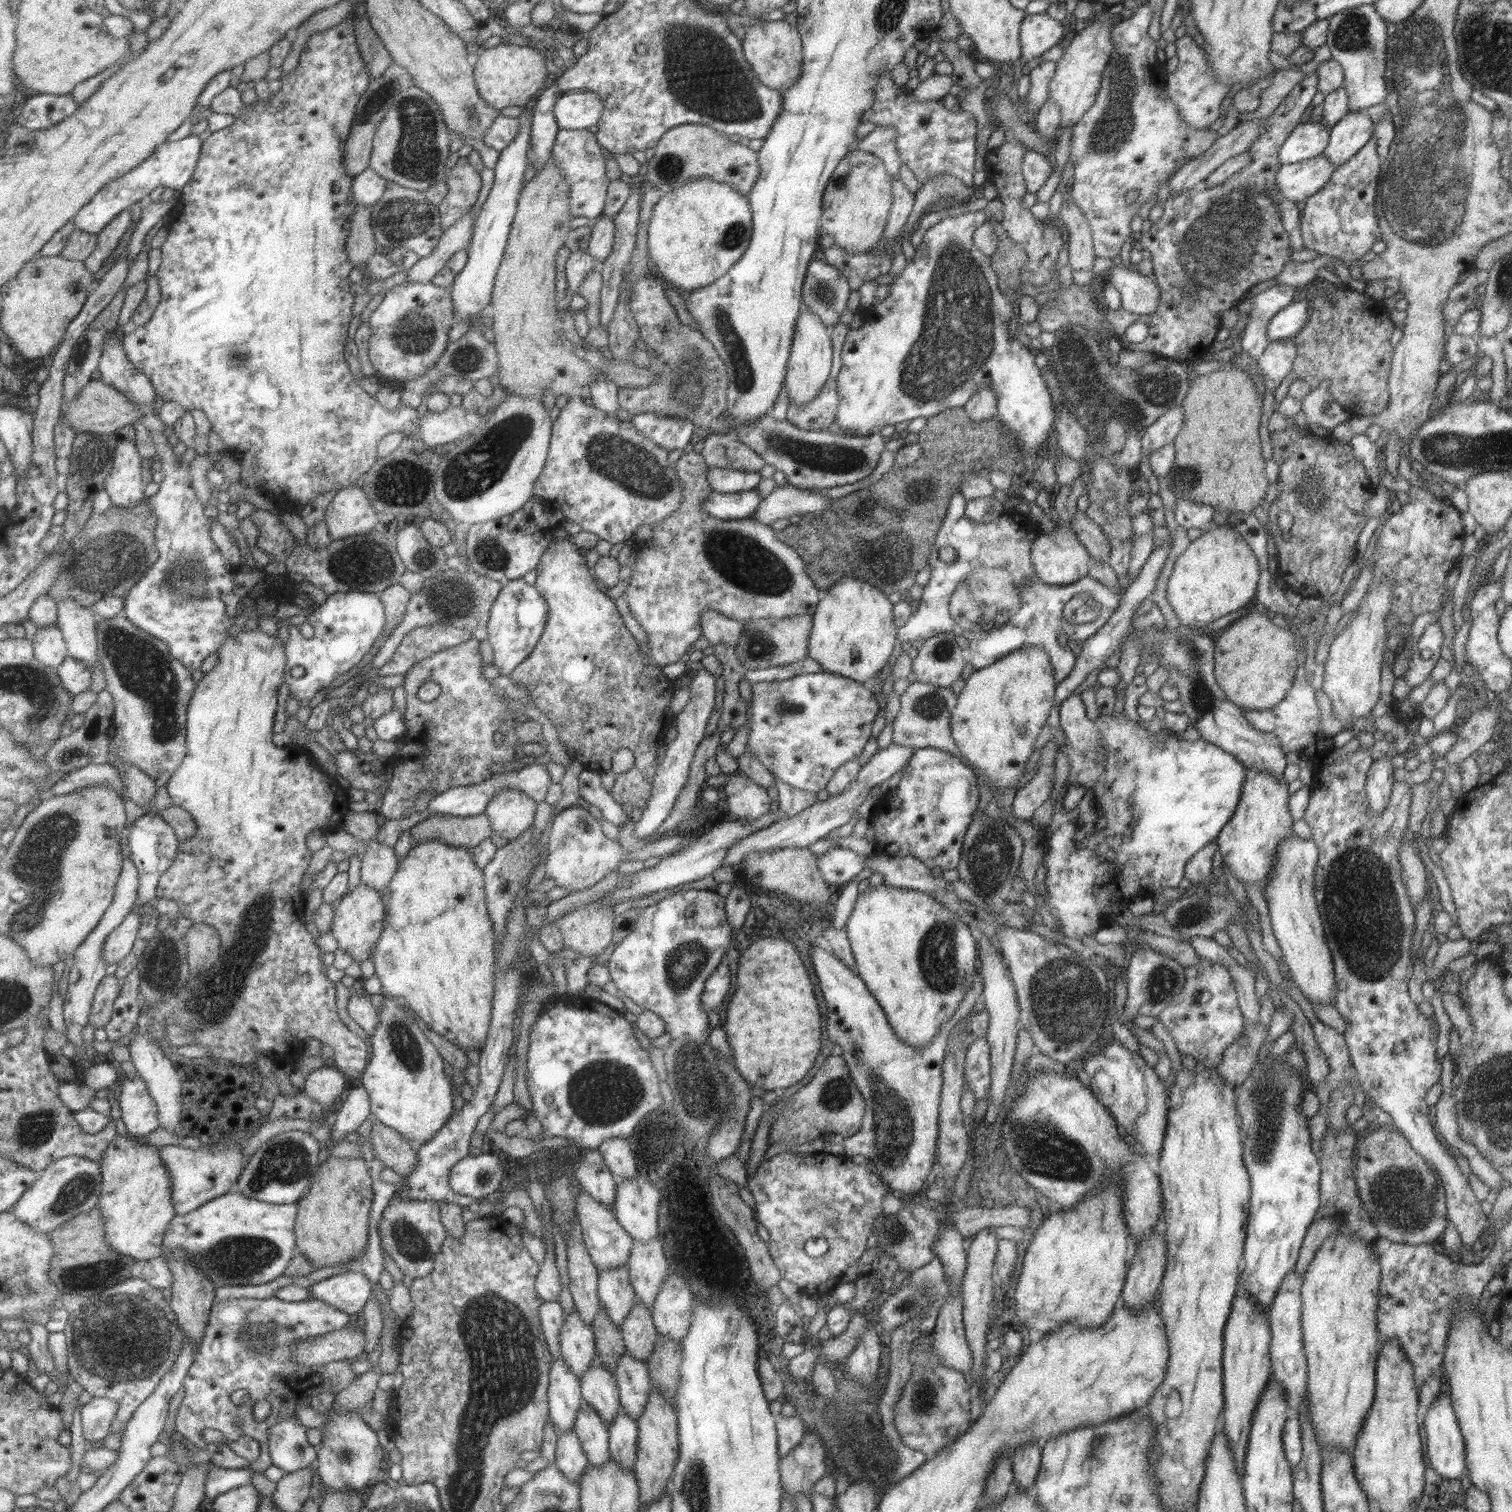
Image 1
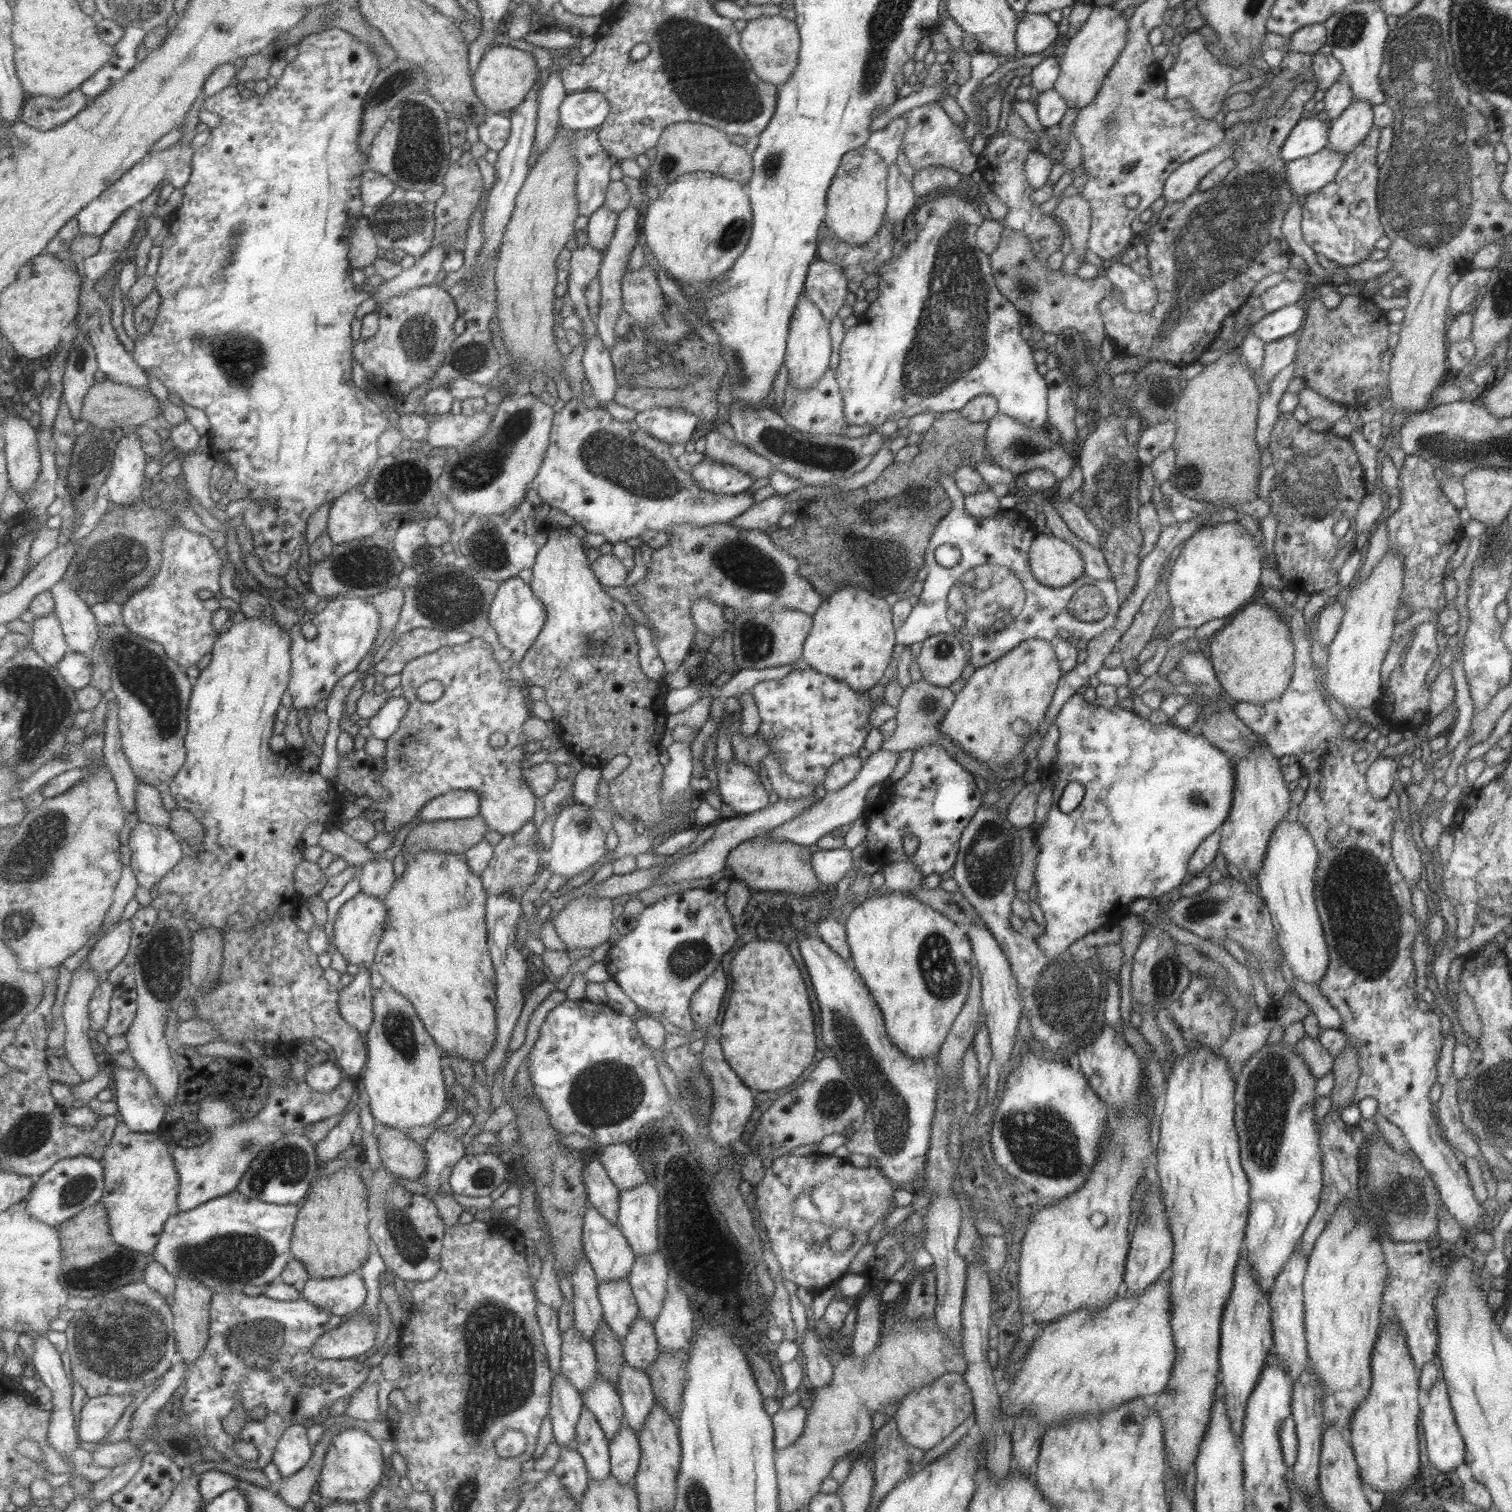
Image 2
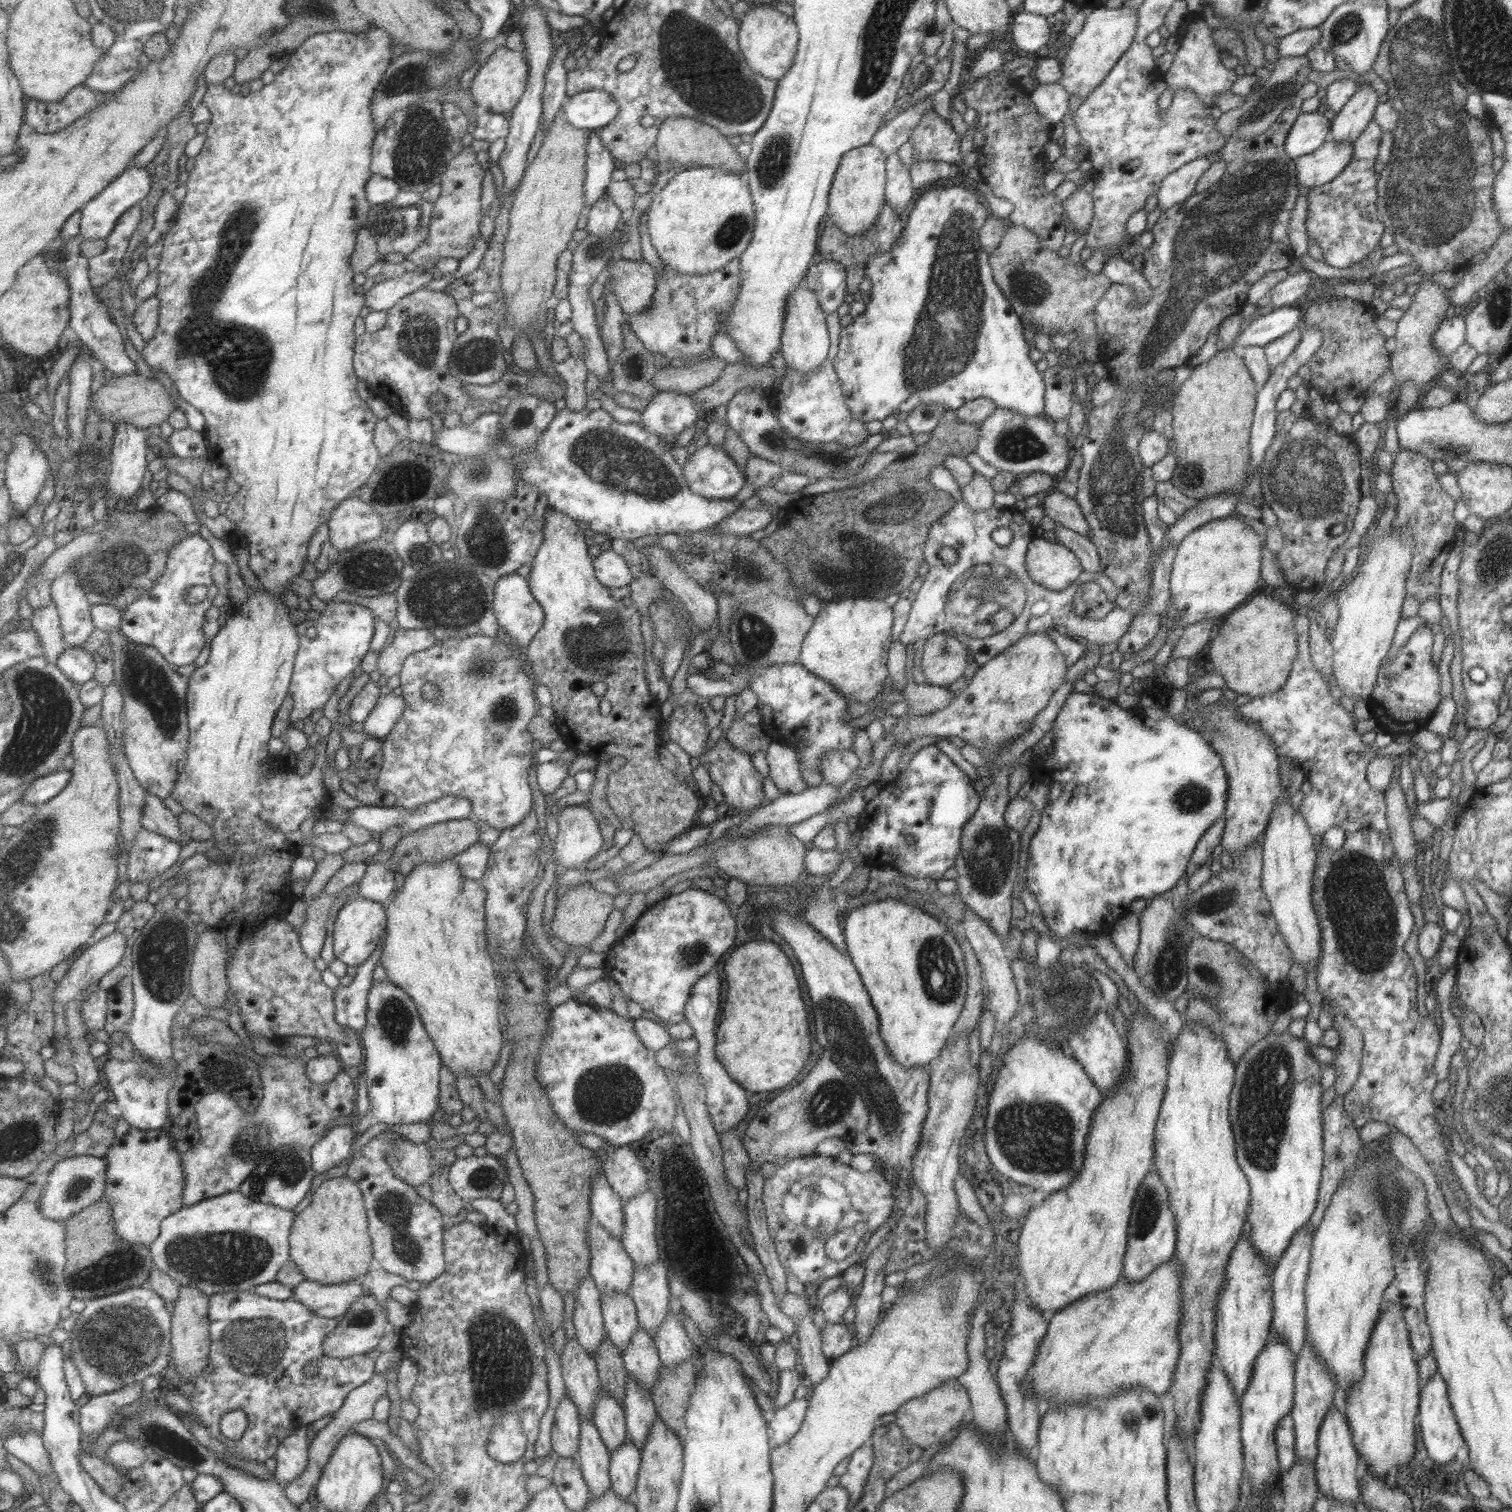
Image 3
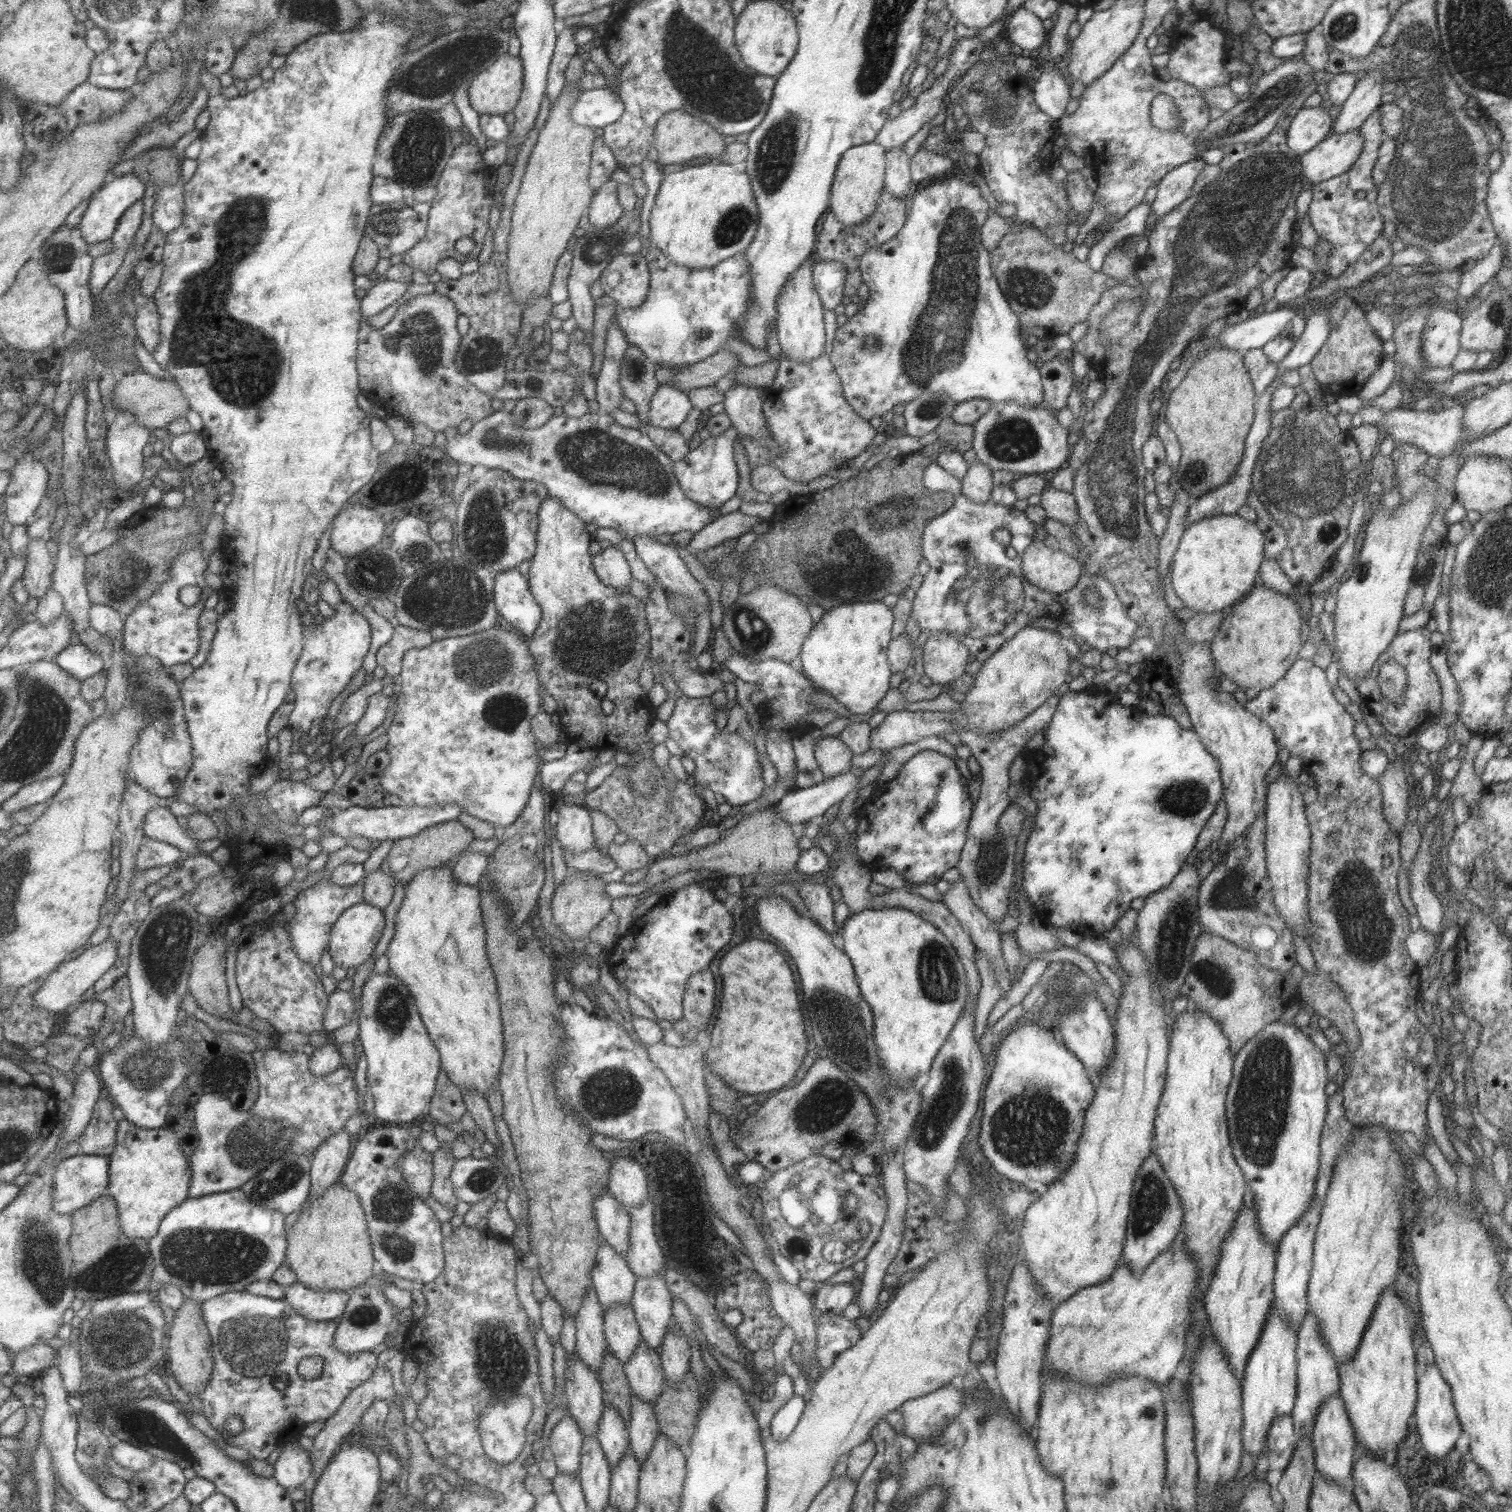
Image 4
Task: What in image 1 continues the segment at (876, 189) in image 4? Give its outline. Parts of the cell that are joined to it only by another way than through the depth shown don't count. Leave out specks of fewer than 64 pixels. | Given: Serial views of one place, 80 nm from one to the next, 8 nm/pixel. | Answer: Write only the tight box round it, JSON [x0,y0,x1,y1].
[819,149,891,253]

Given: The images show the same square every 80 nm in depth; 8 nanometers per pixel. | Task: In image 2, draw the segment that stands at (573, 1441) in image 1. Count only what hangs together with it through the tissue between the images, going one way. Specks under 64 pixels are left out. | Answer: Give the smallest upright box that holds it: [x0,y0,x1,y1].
[551,1445,590,1504]

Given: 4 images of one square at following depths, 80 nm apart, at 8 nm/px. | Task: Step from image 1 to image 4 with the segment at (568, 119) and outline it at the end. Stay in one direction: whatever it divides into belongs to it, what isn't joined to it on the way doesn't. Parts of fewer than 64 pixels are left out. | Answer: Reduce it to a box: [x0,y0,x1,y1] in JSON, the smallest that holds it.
[570,87,624,128]

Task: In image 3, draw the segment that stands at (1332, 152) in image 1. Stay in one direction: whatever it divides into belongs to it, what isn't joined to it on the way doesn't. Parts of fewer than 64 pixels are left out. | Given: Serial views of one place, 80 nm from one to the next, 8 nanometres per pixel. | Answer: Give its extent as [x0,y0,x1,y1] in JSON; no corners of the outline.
[1329,85,1378,142]

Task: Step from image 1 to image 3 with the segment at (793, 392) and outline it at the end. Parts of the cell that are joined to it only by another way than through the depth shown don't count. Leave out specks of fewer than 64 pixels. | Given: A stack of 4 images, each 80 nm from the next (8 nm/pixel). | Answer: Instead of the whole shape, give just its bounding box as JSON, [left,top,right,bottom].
[779,280,830,373]

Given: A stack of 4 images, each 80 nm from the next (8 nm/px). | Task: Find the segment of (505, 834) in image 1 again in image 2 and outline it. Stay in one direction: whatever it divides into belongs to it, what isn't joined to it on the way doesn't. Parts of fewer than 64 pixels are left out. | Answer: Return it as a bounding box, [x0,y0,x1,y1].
[379,637,534,835]

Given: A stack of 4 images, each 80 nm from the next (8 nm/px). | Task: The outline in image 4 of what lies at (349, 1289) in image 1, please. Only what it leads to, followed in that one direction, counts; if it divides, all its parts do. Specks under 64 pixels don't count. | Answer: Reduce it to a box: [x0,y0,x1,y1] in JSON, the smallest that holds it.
[284,1284,350,1320]

